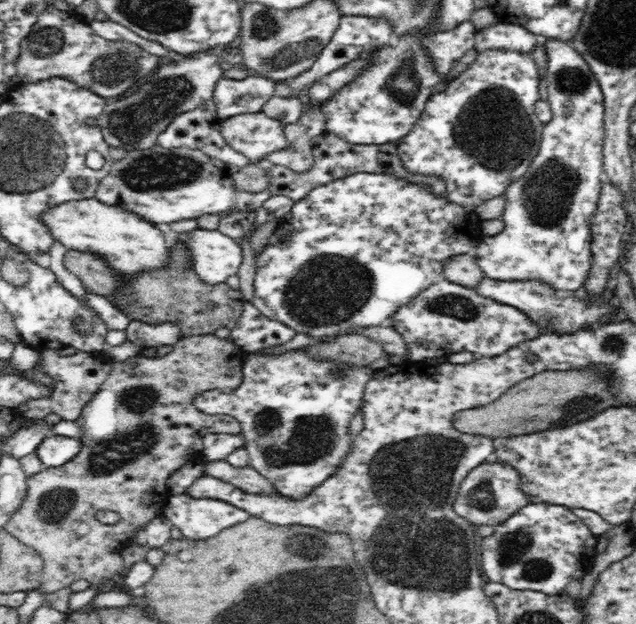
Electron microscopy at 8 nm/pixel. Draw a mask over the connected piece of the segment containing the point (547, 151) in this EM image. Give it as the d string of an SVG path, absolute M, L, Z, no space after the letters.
M549 40L546 43L549 57L546 82L548 102L553 117L544 124L541 141L532 165L523 177L511 181L503 191L505 207L500 219L504 223L501 232L483 236L473 249L475 262L484 277L497 281L537 280L547 286L571 294L583 286L591 267L591 219L597 209L597 197L604 177L603 166L603 92L589 64L567 41Z

